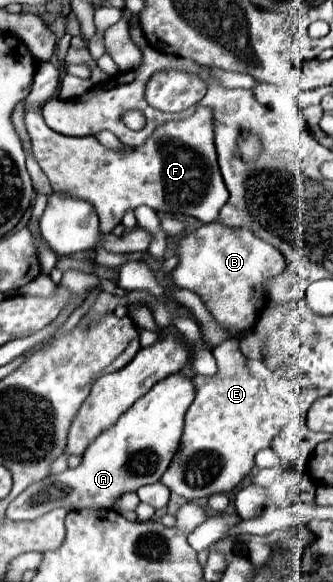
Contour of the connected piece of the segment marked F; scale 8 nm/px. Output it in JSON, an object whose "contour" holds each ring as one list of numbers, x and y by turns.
{"contour":[[53,62,39,64,33,90,29,98,25,98,23,118,31,138,33,156,55,192,71,192,77,198,89,200,99,214,101,230,105,234,121,222,127,210,143,204,155,212,189,214,205,224,219,218,219,210,229,200,229,192,217,164,217,152,213,146,213,116,209,108,197,108,191,118,159,126,139,148,115,152,105,148,95,136,65,136,45,124,41,110,57,94,59,82,59,70]]}

